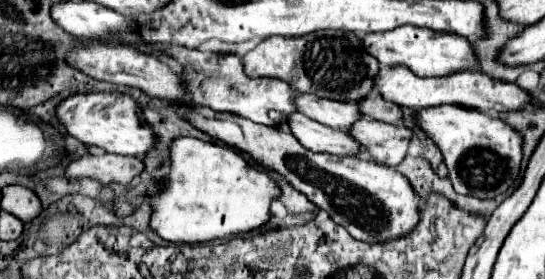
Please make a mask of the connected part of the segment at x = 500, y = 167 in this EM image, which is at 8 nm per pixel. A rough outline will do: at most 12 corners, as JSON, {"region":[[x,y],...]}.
{"region":[[464,106],[416,110],[458,194],[520,182],[522,138]]}

